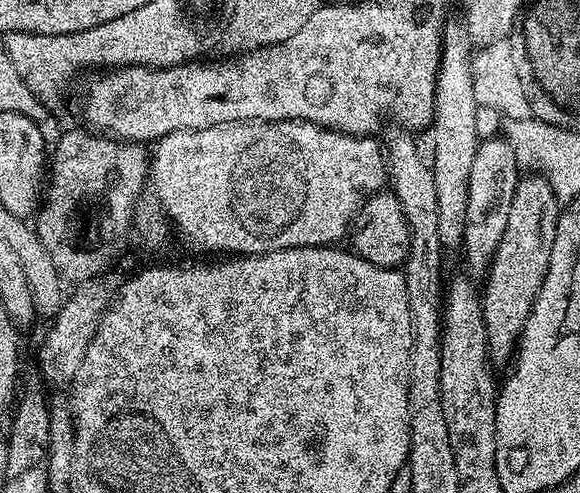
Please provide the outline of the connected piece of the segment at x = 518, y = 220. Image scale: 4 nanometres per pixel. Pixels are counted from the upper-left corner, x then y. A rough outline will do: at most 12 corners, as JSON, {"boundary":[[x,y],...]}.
{"boundary":[[543,173],[516,184],[482,283],[493,364],[513,358],[561,210]]}

